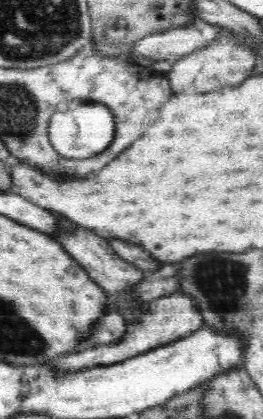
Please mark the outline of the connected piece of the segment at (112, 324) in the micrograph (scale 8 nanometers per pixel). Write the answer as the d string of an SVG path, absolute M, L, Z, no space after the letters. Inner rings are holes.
M109 310L101 319L98 319L96 326L91 328L89 335L75 348L75 352L86 350L98 345L117 343L127 329L127 322L123 314L118 310Z

